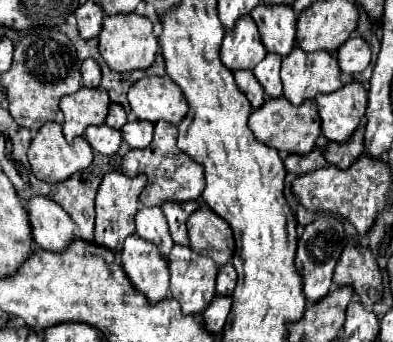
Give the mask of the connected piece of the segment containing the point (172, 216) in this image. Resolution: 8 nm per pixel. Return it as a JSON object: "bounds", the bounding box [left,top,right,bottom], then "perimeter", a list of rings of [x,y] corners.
{"bounds":[121,120,205,246],"perimeter":[[[161,120],[159,124],[155,124],[153,142],[145,150],[129,150],[123,156],[121,172],[125,176],[147,174],[147,188],[143,192],[143,206],[161,206],[165,202],[161,206],[161,210],[167,218],[171,238],[175,244],[187,246],[185,222],[187,222],[187,216],[199,208],[199,204],[191,202],[191,200],[201,198],[205,182],[203,182],[203,168],[197,162],[191,162],[191,158],[187,158],[183,152],[179,152],[175,142],[177,142],[177,126]]]}

